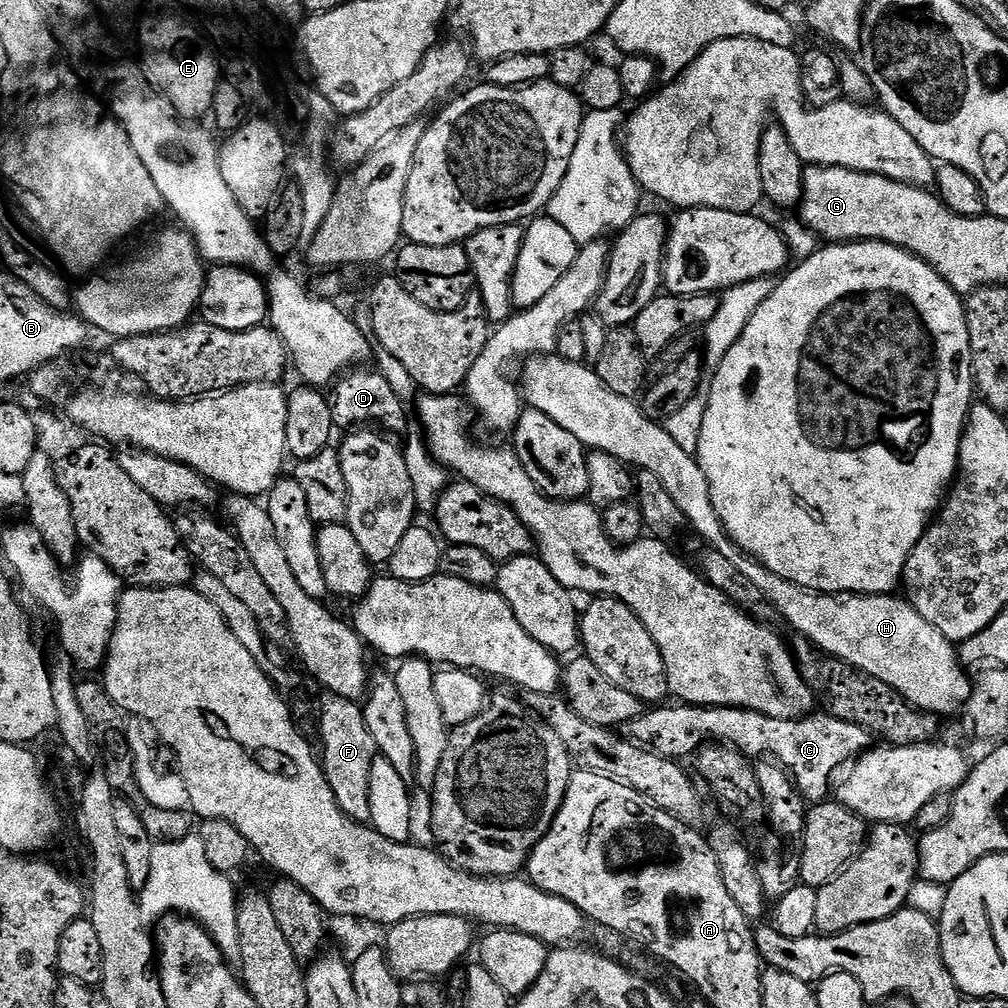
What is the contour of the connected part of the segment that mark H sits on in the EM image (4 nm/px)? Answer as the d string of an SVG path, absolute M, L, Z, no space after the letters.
M555 354L531 357L523 368L522 396L528 408L536 408L542 414L554 418L554 422L558 422L562 430L570 430L570 434L574 434L574 438L578 438L578 442L582 442L585 449L605 452L620 460L625 466L633 464L633 469L655 474L658 482L666 486L674 502L678 502L678 510L682 510L687 527L693 528L705 540L703 543L707 547L718 550L718 554L723 554L745 578L750 578L750 582L758 586L761 597L772 605L773 613L777 617L781 616L796 631L797 637L810 641L813 648L819 650L825 657L842 660L851 668L886 682L886 686L893 688L913 708L919 708L922 712L943 718L943 716L954 715L959 708L961 711L967 705L972 693L973 681L970 676L968 680L967 674L964 673L967 672L965 665L960 663L953 641L947 640L942 630L930 626L930 622L926 622L926 618L922 618L922 614L918 614L918 610L913 604L908 603L907 599L899 595L896 597L896 594L866 596L854 592L815 592L766 570L766 566L759 564L754 557L747 556L728 537L723 522L718 518L718 510L714 510L714 502L710 498L710 482L706 482L706 476L702 474L695 455L682 450L682 446L678 446L678 442L670 438L667 427L653 417L646 416L643 407L633 397L614 394L614 390L605 386L602 378L598 378L596 371L587 363L575 364Z

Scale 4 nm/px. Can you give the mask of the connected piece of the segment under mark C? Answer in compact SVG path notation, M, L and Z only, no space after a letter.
M677 703L676 708L664 708L665 706L656 706L651 710L646 710L638 718L634 718L626 726L626 736L627 739L631 740L634 744L639 744L642 748L649 748L654 754L659 756L664 756L668 760L675 760L677 762L683 761L683 756L691 757L693 753L697 751L701 746L709 743L715 742L718 744L727 744L731 747L736 748L739 752L744 753L745 756L749 758L757 758L756 756L764 756L769 752L771 759L775 763L779 764L785 772L788 773L792 778L793 784L796 785L796 791L804 797L805 801L808 802L824 802L829 799L830 789L833 787L834 779L832 780L832 775L835 774L836 768L843 769L845 766L851 765L855 761L857 756L861 756L863 752L868 751L869 748L873 747L874 737L871 732L867 732L862 726L854 726L850 722L842 722L838 718L834 718L831 714L823 714L824 716L816 716L817 714L808 714L803 718L798 720L783 720L782 718L770 718L766 714L761 712L755 712L749 708L706 708L698 704L681 704Z

